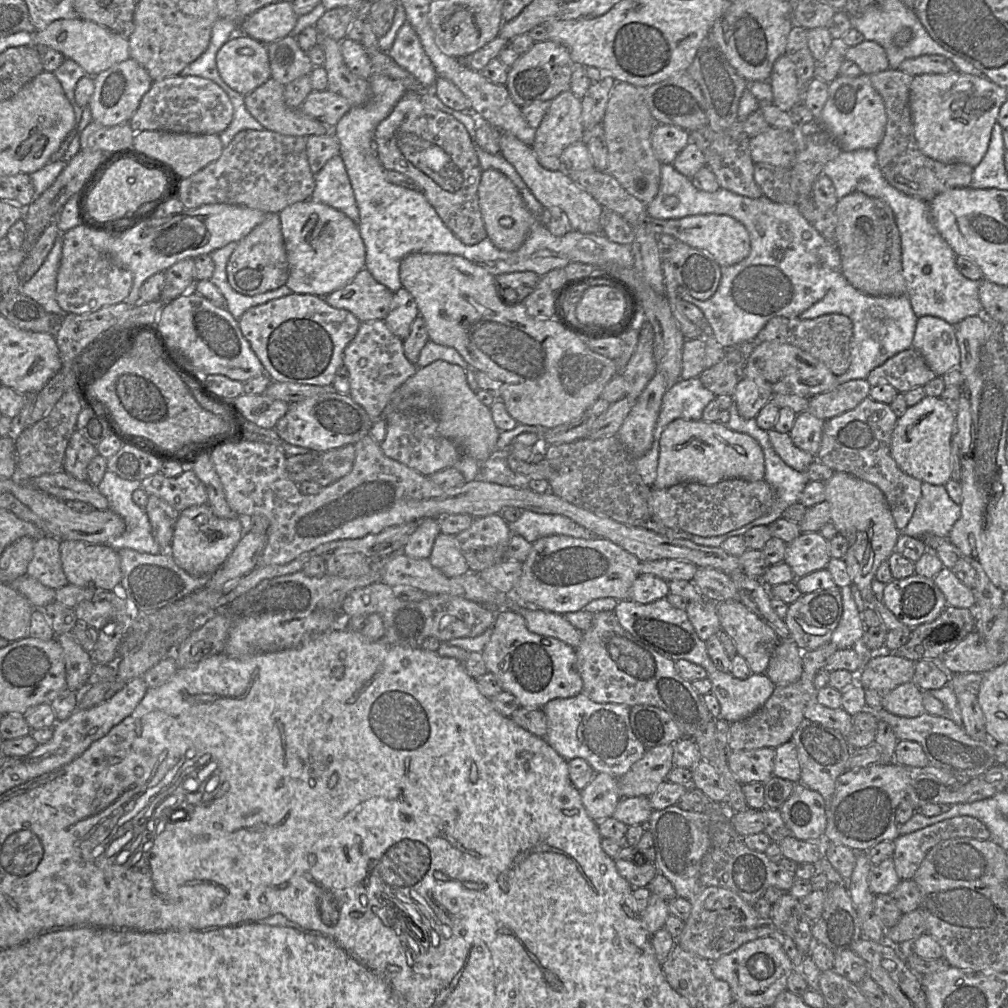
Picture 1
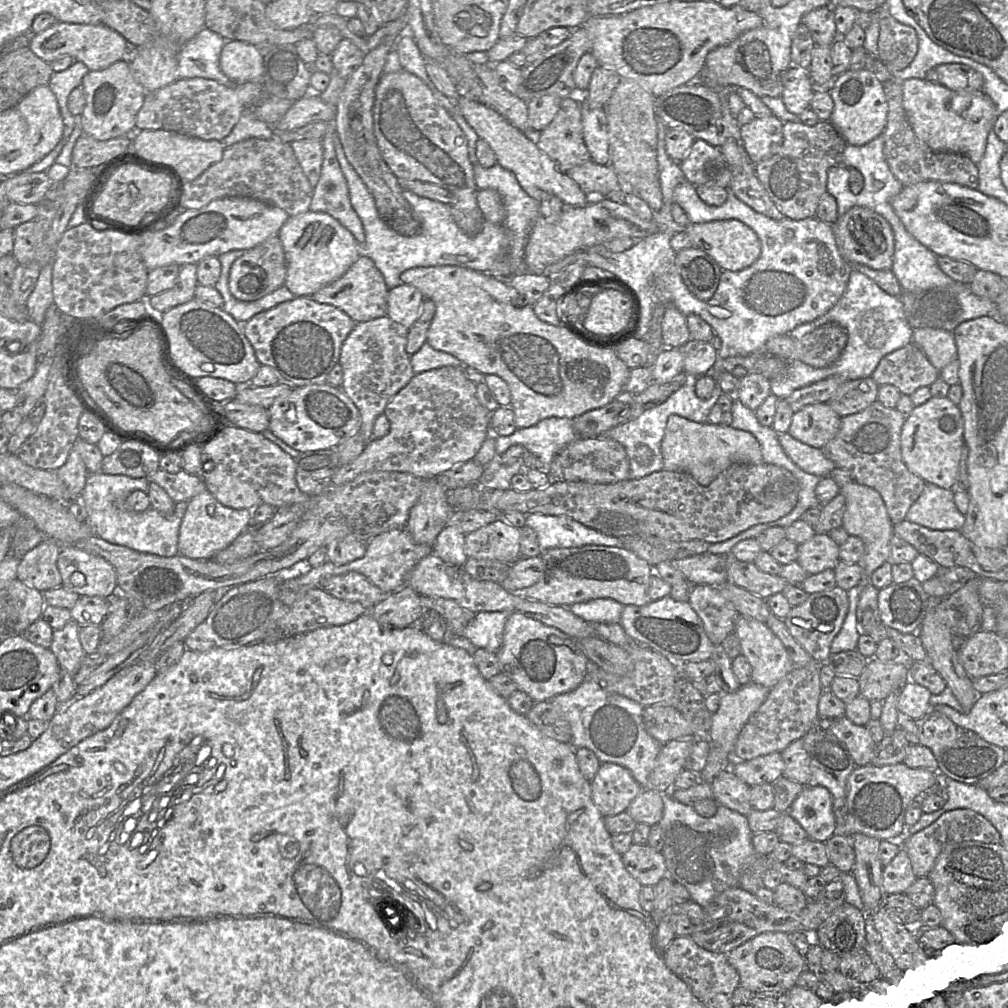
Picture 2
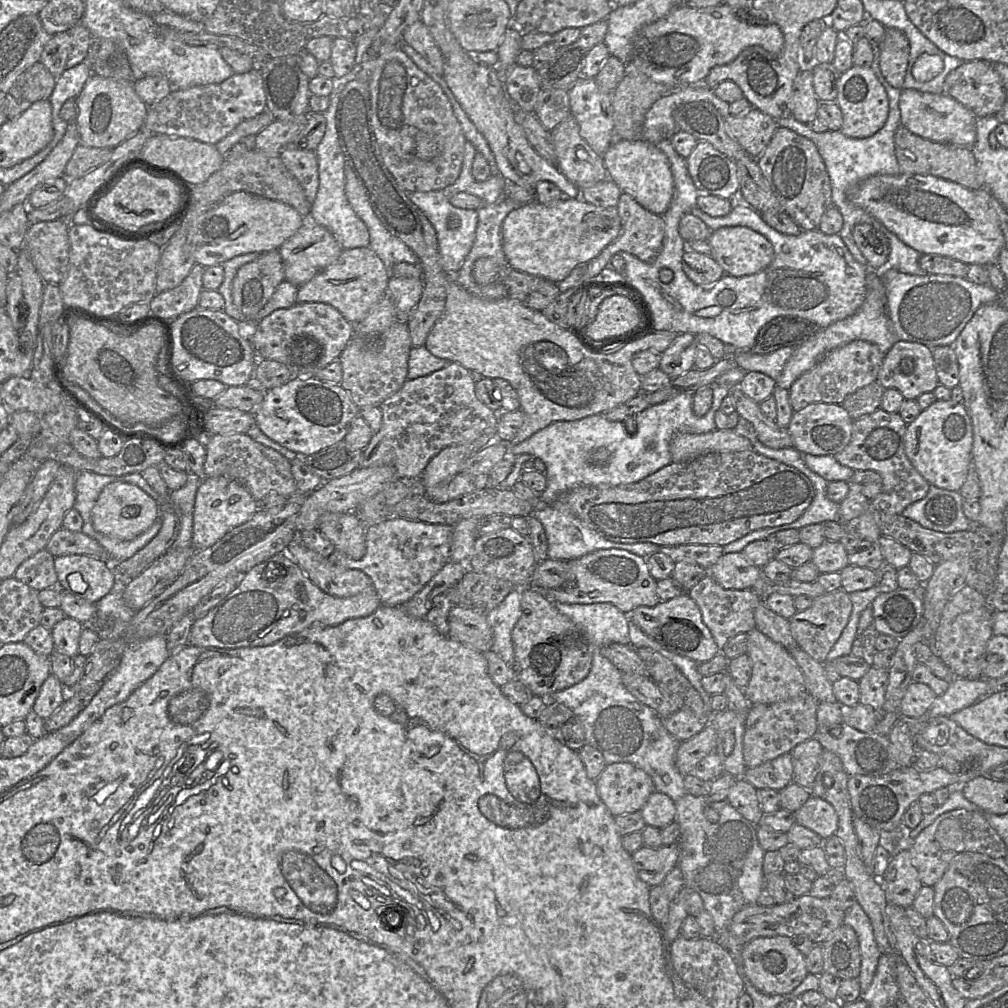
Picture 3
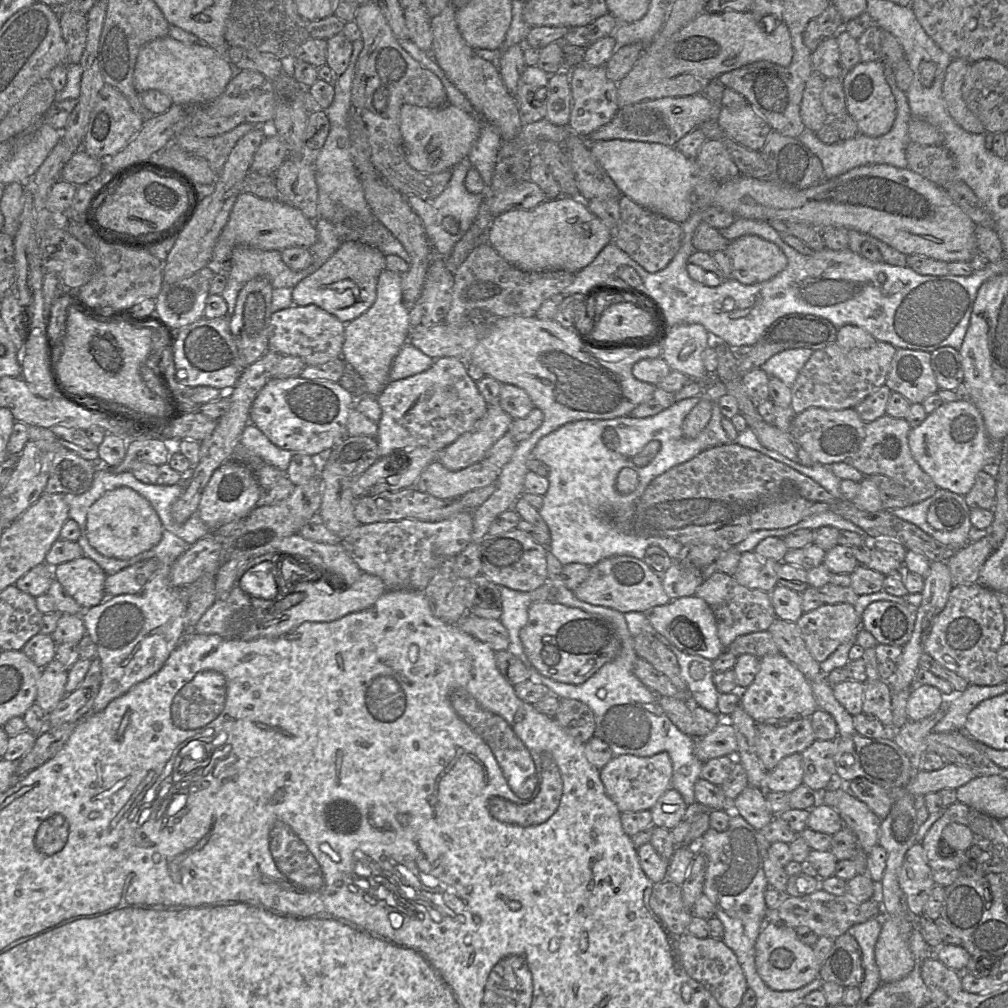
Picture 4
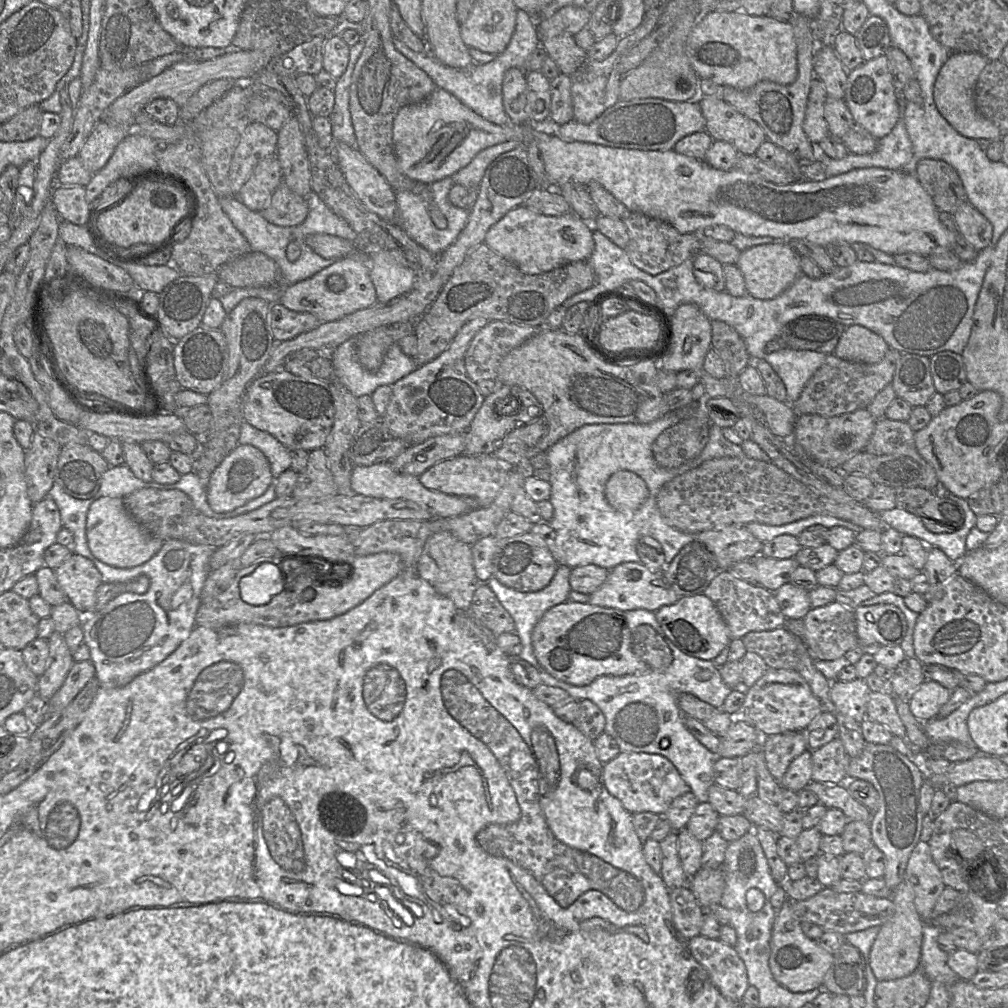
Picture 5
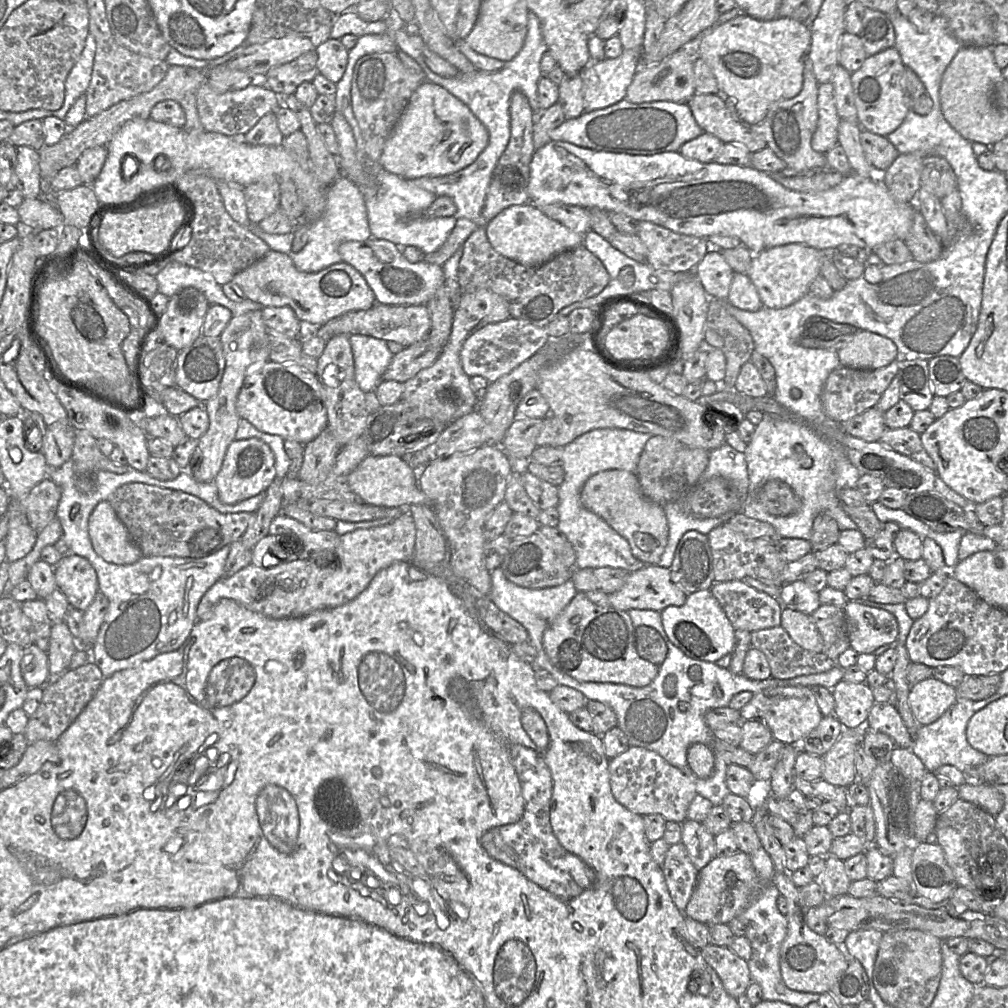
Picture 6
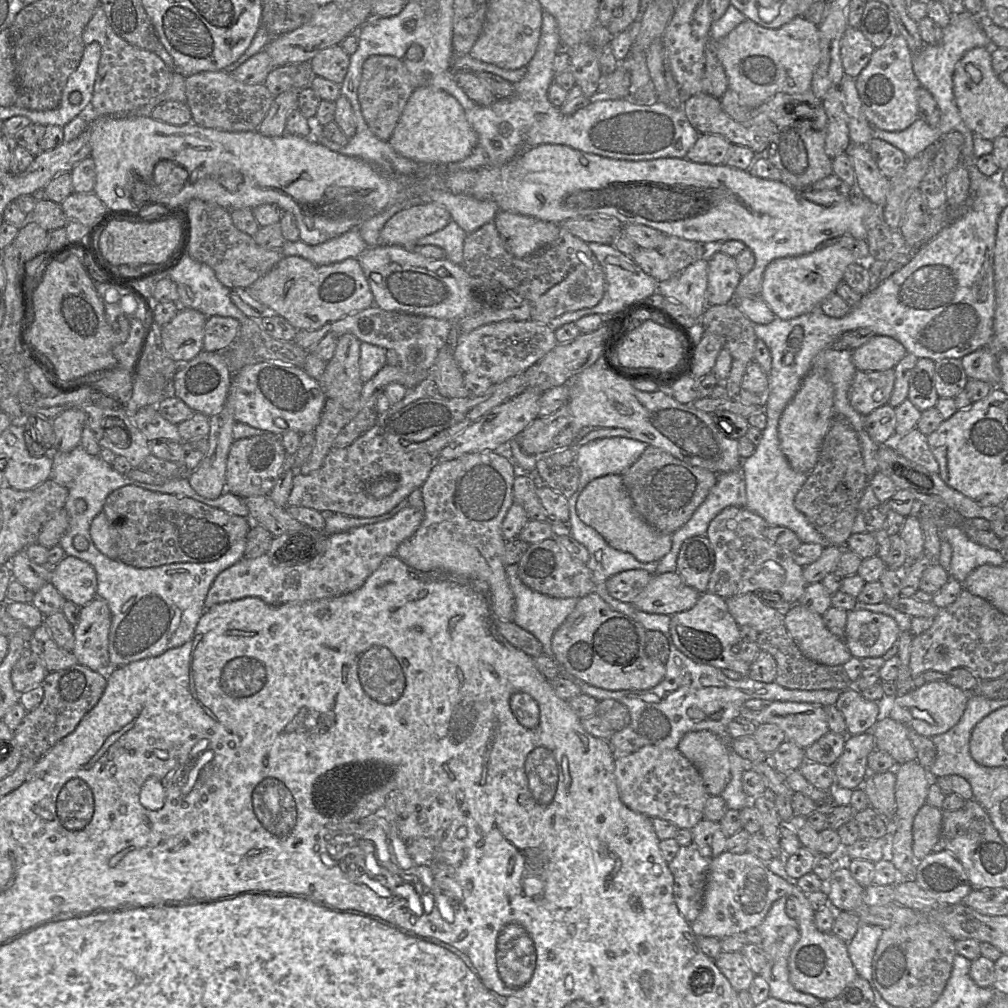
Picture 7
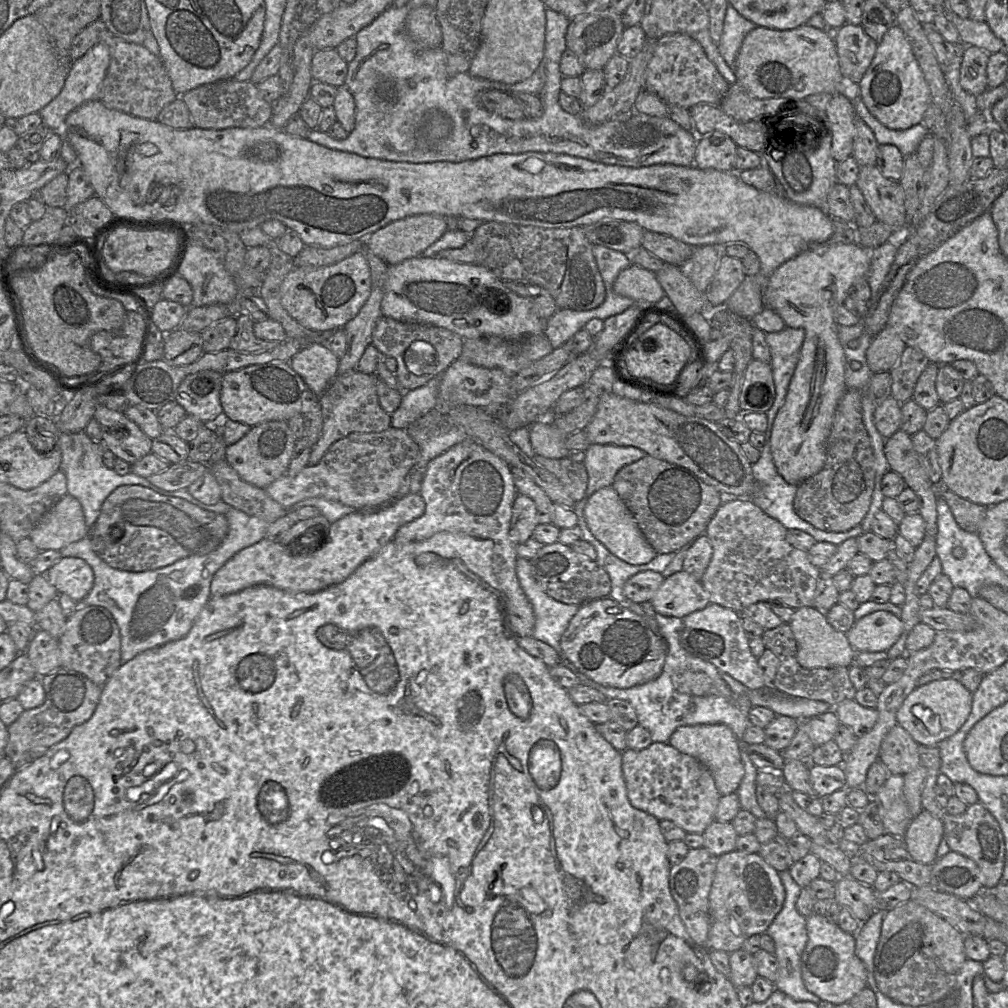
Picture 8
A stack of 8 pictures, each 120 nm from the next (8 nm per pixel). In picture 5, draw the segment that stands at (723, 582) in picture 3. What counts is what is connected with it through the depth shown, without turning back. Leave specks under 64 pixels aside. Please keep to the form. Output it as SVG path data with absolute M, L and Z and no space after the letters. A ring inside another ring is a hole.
M760 554L753 560L757 571L757 584L771 592L782 585L790 583L793 571L799 566L794 558L774 559Z

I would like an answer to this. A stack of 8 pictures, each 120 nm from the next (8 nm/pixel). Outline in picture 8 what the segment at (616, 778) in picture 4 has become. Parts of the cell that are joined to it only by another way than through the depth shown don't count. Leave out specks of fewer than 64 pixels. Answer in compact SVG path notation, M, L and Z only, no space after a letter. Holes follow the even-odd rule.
M653 742L642 750L626 749L622 752L622 772L631 805L654 816L659 821L669 820L686 833L702 834L715 821L721 795L710 771L696 758L681 753L668 743Z

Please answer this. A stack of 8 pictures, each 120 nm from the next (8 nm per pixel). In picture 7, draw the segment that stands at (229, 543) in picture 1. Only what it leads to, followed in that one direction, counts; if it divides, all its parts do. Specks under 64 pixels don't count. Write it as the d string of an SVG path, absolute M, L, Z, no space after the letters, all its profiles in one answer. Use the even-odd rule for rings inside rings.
M264 432L261 435L235 440L227 458L226 491L240 498L268 495L278 480L286 457L281 435Z

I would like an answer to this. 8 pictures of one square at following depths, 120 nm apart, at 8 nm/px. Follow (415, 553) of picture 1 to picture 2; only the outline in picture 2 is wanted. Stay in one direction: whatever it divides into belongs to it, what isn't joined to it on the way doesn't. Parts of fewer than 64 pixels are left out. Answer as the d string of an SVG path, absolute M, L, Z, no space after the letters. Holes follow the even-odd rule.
M436 478L423 480L421 496L411 508L405 525L405 529L417 543L433 546L438 534L449 523L454 510L447 502L446 491Z

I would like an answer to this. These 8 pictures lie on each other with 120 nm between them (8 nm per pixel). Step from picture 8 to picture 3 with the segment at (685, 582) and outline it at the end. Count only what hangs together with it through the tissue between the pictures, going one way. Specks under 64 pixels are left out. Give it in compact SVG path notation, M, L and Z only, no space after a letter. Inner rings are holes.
M604 549L566 561L569 563L566 580L561 586L547 591L546 597L552 602L567 604L607 602L627 615L639 606L654 607L661 602L656 592L657 581L649 573L646 558L626 550Z

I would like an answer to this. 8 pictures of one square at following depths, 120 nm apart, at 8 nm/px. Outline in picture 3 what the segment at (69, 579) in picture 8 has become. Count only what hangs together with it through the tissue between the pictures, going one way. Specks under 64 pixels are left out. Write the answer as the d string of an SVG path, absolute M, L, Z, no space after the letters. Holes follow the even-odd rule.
M63 555L55 557L55 571L58 576L58 588L74 597L90 603L97 603L118 585L118 577L113 562L105 562L88 555ZM71 573L80 573L88 584L84 593L75 593L68 583Z

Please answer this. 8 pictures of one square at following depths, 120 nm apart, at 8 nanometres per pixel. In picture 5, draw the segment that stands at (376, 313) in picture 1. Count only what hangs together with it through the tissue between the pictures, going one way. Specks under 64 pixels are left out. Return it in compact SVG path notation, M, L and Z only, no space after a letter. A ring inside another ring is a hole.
M355 253L338 259L305 280L284 287L279 302L276 303L295 312L311 313L321 322L330 322L373 306L376 302L376 291L370 277L366 254Z

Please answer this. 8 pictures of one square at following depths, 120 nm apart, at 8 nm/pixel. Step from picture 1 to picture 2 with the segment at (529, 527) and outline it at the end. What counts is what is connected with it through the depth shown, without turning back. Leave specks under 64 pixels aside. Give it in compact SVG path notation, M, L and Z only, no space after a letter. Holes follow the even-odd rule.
M531 513L525 517L525 525L536 532L542 552L552 548L575 548L585 545L624 547L622 538L602 534L566 515Z

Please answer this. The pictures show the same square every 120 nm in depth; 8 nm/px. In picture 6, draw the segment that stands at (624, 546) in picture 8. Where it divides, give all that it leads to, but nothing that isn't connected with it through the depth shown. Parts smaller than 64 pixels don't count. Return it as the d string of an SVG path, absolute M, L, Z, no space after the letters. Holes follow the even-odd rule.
M607 470L590 477L582 491L583 506L601 517L618 534L625 538L632 554L646 565L657 565L668 543L669 527L663 506L649 500L642 492L634 473L624 470Z

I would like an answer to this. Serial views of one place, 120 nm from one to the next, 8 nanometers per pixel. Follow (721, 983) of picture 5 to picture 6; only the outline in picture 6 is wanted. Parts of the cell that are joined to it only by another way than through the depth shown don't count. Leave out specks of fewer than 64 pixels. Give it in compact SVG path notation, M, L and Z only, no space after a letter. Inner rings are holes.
M709 943L701 949L705 961L719 976L726 992L737 999L744 995L752 982L747 961L729 947Z

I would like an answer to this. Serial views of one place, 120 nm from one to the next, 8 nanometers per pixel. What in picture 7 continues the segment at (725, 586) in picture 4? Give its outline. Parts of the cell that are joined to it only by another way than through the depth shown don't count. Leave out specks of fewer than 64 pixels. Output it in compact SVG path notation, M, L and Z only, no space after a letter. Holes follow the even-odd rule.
M755 593L732 596L725 599L728 610L736 623L750 626L759 633L784 626L784 614L766 606Z

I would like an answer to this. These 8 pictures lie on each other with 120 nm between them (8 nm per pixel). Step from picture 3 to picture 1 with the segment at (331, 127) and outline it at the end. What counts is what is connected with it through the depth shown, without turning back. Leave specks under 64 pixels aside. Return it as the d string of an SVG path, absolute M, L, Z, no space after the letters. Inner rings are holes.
M332 157L314 178L315 188L311 199L341 211L358 224L359 210L342 157Z

